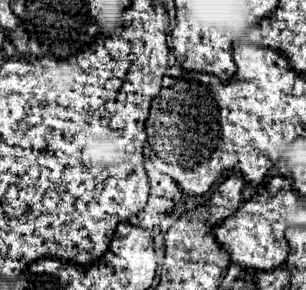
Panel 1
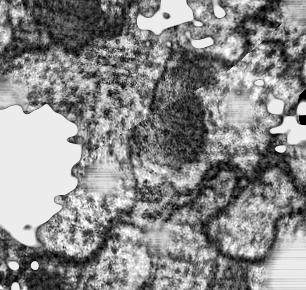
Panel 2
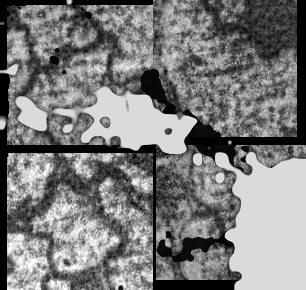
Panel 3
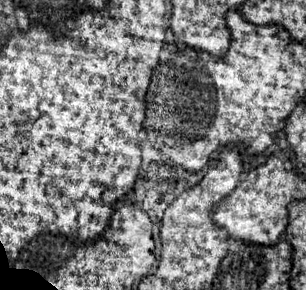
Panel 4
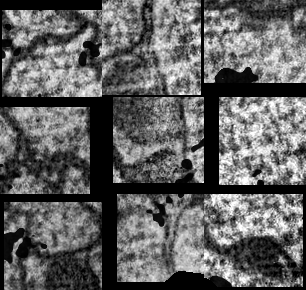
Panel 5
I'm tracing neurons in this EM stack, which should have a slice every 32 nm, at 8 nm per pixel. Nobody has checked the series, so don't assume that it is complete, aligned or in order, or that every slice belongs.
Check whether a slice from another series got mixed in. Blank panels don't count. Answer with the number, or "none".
none

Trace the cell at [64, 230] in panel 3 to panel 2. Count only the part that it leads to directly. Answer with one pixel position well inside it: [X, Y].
[244, 228]

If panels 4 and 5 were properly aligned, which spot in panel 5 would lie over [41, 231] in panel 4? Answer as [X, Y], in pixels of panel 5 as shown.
[268, 241]

